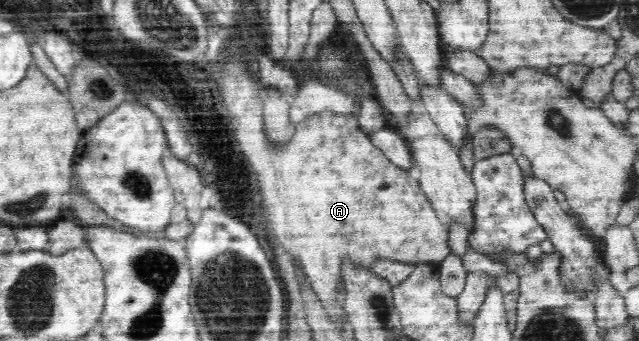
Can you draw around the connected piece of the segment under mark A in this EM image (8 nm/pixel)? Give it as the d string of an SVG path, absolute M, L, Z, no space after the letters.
M231 59L231 61L225 61L225 69L223 69L223 79L221 79L221 85L218 87L223 99L223 104L227 105L227 111L231 113L229 117L233 129L235 130L235 137L245 154L245 157L249 160L249 163L253 165L255 175L258 183L261 187L261 194L263 199L263 207L267 209L267 217L269 217L269 223L271 223L271 229L273 233L277 235L279 243L291 253L293 261L299 263L299 267L303 269L311 289L315 289L317 297L321 299L325 311L329 311L327 315L331 318L331 323L339 324L344 317L343 307L337 299L339 295L339 285L341 285L341 251L349 251L349 255L353 255L353 259L357 259L357 263L365 263L365 267L373 267L373 255L389 255L389 259L399 259L404 263L417 264L432 264L443 262L450 254L450 248L448 245L449 239L449 225L442 225L431 206L427 197L422 193L420 184L417 177L412 172L405 171L396 164L391 163L391 160L371 141L371 134L363 132L361 126L359 126L359 113L361 108L353 111L352 114L339 114L333 111L325 110L324 112L309 116L305 121L296 124L295 135L291 139L286 141L286 144L273 144L265 132L263 125L263 105L261 105L261 95L263 89L261 89L261 83L257 83L253 79L253 75L249 73L249 67L245 61L239 61L239 59Z

